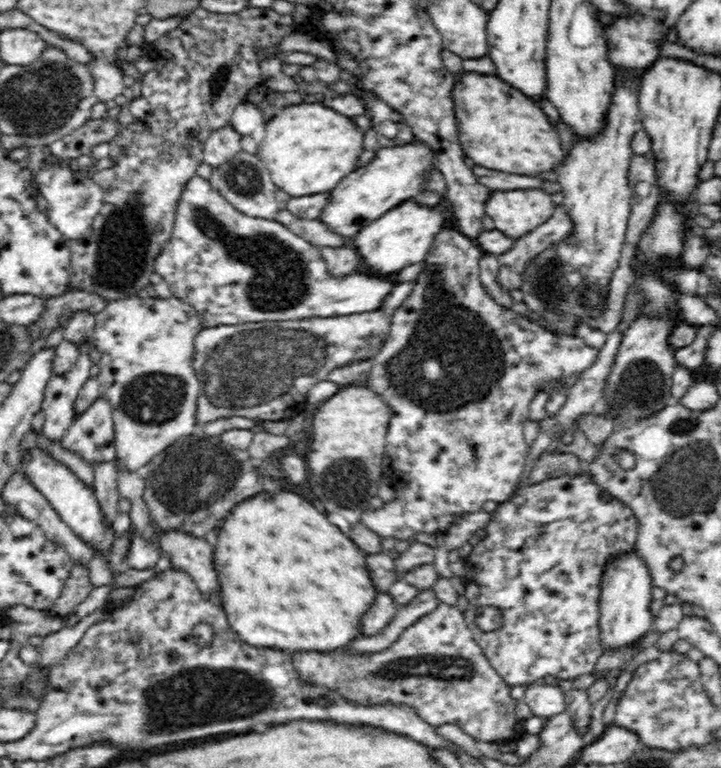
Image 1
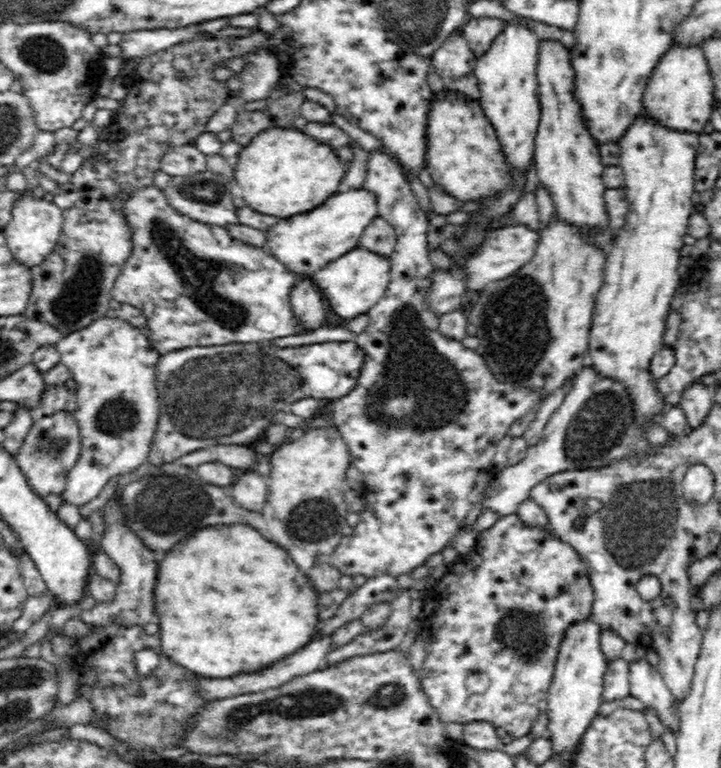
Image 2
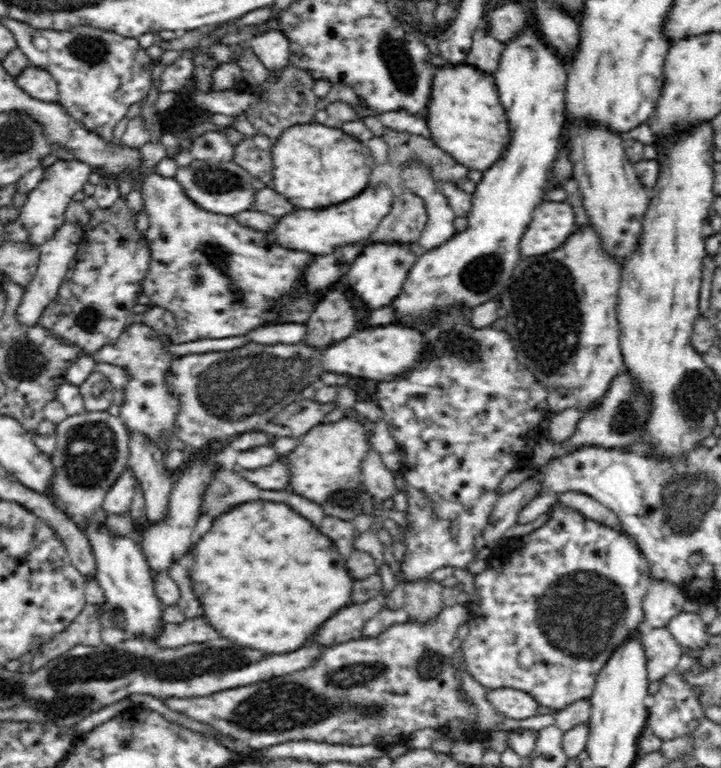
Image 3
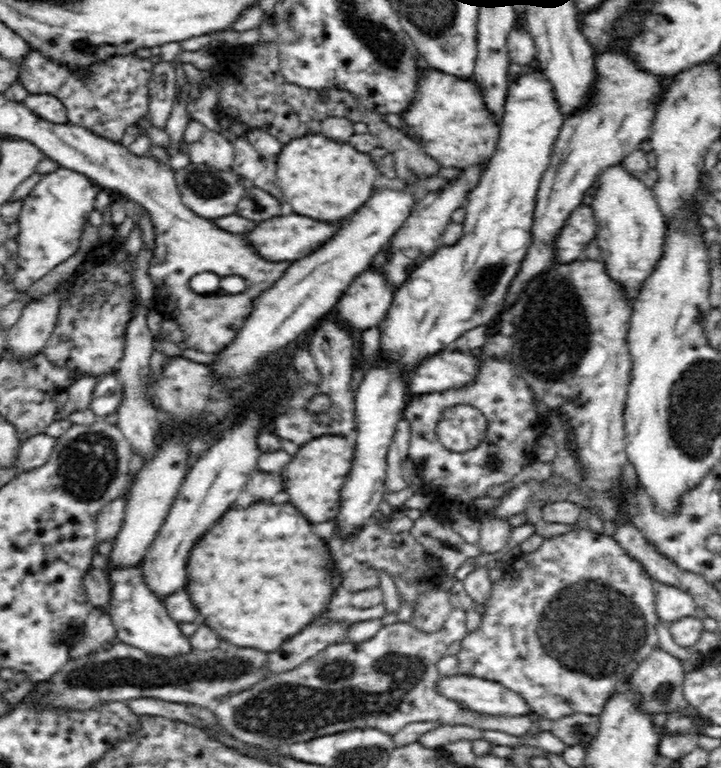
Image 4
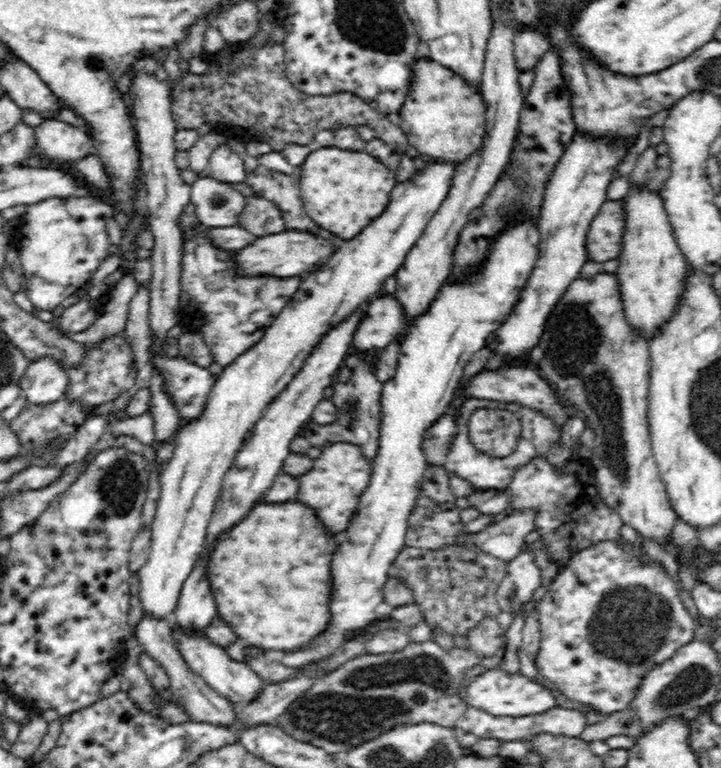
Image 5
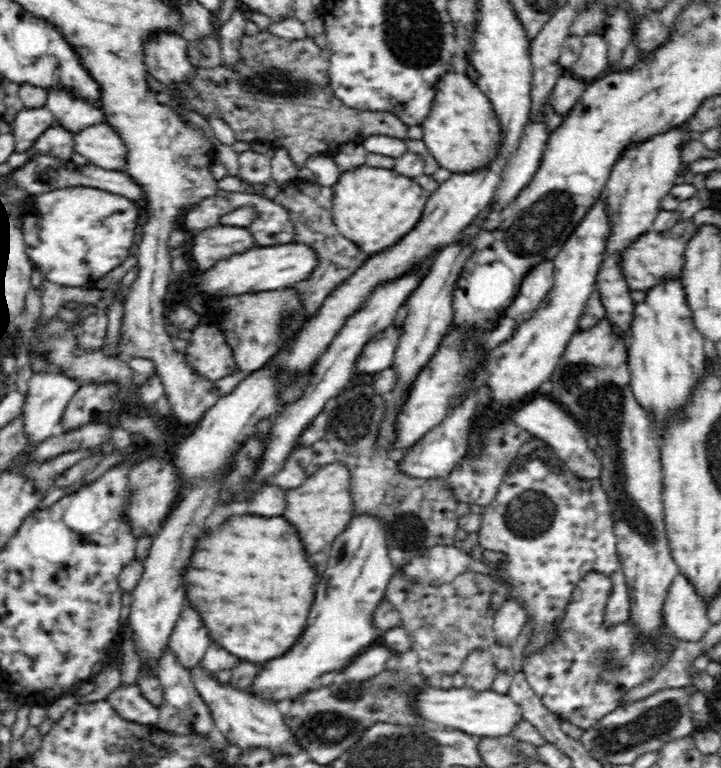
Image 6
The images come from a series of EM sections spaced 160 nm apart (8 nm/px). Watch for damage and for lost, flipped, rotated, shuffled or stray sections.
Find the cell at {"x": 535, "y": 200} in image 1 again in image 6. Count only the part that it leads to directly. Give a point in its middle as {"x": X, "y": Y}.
{"x": 657, "y": 257}

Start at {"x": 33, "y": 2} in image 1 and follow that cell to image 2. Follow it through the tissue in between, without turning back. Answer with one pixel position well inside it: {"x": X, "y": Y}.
{"x": 58, "y": 66}

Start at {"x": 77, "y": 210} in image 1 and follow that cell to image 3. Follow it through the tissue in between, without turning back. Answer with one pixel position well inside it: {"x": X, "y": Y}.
{"x": 56, "y": 256}

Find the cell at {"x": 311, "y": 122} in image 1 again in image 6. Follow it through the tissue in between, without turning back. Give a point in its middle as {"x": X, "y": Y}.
{"x": 373, "y": 205}

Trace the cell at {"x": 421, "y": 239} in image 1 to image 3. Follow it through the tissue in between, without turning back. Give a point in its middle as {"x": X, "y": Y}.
{"x": 379, "y": 274}

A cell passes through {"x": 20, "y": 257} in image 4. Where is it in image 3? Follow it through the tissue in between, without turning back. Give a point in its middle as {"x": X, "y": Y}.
{"x": 43, "y": 214}

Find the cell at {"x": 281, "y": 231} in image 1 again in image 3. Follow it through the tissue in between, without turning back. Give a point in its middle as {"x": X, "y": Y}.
{"x": 220, "y": 279}

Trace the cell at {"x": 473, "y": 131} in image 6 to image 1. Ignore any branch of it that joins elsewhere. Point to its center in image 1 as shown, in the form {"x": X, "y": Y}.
{"x": 502, "y": 130}

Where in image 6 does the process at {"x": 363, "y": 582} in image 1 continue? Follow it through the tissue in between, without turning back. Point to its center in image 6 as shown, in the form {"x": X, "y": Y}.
{"x": 250, "y": 582}

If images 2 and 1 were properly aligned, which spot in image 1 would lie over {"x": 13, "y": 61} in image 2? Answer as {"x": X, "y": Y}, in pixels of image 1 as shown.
{"x": 64, "y": 48}

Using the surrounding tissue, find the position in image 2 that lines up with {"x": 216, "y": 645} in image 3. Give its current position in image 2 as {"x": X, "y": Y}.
{"x": 161, "y": 668}

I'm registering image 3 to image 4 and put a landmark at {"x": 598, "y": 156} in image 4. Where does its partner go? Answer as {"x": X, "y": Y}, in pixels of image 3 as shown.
{"x": 594, "y": 151}

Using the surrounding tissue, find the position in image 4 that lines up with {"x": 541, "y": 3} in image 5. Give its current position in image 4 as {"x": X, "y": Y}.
{"x": 538, "y": 17}

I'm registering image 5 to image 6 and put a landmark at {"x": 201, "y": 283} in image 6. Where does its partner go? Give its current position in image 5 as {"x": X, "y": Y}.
{"x": 183, "y": 289}

